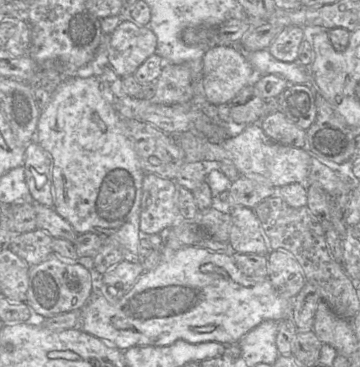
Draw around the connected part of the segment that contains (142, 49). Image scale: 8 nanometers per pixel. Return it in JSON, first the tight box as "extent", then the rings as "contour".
{"extent":[106,17,157,76],"contour":[[[124,17],[117,28],[107,37],[106,65],[118,76],[133,75],[139,66],[156,52],[157,37],[149,26],[141,26]]]}

